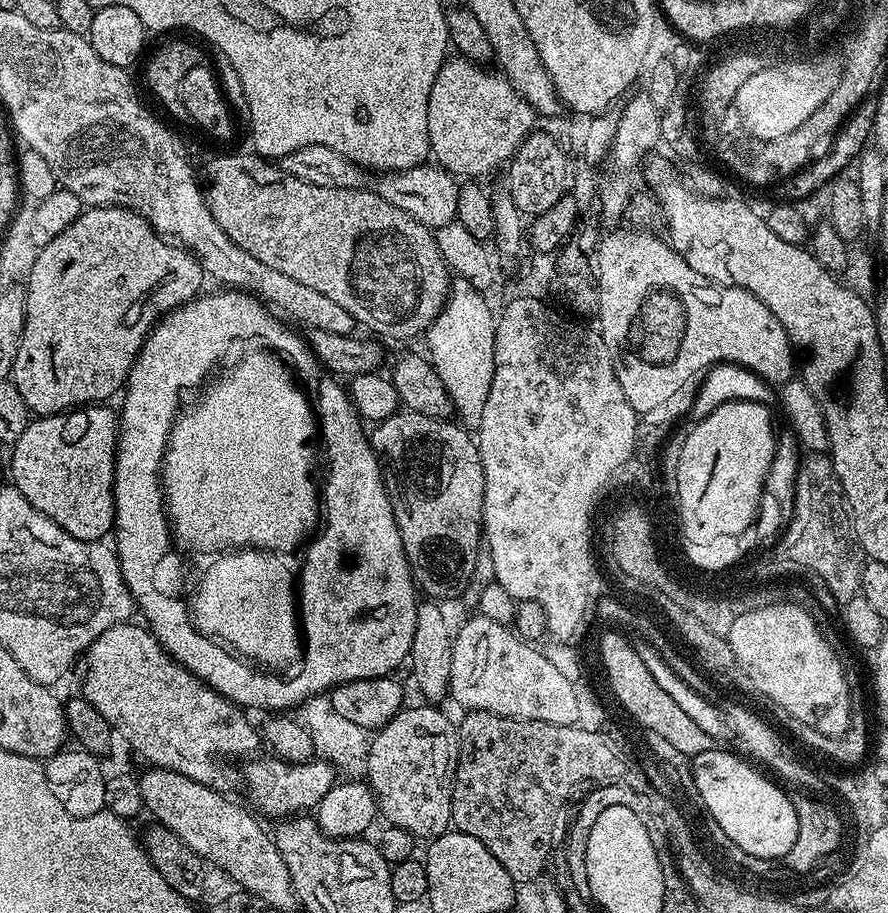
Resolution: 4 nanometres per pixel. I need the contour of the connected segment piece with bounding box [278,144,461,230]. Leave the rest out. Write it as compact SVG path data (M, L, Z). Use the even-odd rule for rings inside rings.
M311 144L302 146L298 150L290 150L290 154L279 157L278 163L280 169L286 174L299 178L301 182L310 182L310 186L350 190L351 188L364 188L367 185L371 191L386 198L386 202L398 206L398 210L406 210L410 218L414 218L419 224L424 224L433 230L456 220L456 211L460 205L461 185L451 172L432 162L416 164L401 172L376 172L369 175L359 164L350 162L350 158L338 154L338 150L330 150L330 146Z

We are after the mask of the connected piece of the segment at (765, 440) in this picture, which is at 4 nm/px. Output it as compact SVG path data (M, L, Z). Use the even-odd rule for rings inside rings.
M728 401L724 405L718 406L708 417L695 421L693 428L687 429L688 437L686 442L682 442L682 455L678 457L678 482L676 483L677 502L684 504L684 527L691 536L692 541L709 541L719 533L729 533L740 531L744 525L753 525L756 520L756 507L760 504L760 495L765 495L766 481L769 472L772 471L772 457L776 454L777 433L772 433L772 416L769 409L754 401Z

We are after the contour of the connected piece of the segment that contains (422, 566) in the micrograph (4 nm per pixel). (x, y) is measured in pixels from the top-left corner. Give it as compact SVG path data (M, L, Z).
M407 410L395 412L390 418L379 421L373 428L376 429L371 429L370 432L372 449L375 450L376 457L380 459L381 465L386 466L383 469L384 489L388 491L388 497L392 503L394 518L398 522L398 530L402 534L402 546L404 547L404 553L408 559L408 568L412 571L412 578L417 589L419 589L423 595L424 592L428 595L425 597L435 598L440 602L444 602L444 599L446 599L447 596L453 596L453 598L459 597L464 587L470 582L471 574L474 571L475 558L477 557L478 548L482 541L484 471L482 470L482 462L480 461L480 450L477 441L474 439L473 433L459 423L453 422L451 419L439 420L433 416L409 412Z

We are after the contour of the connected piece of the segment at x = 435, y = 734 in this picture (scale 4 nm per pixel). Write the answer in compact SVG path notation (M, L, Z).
M405 706L401 708L399 714L388 723L385 728L379 729L371 737L371 744L368 748L368 754L366 759L366 767L368 766L368 777L366 777L366 783L369 788L372 789L373 795L376 797L376 807L381 817L385 816L387 823L393 828L401 828L406 830L413 836L413 838L424 839L424 842L431 842L436 839L437 836L441 836L443 832L449 831L452 828L452 790L449 787L449 783L456 776L456 759L460 753L460 734L457 725L452 724L452 720L444 712L439 712L439 707L436 706L424 706L428 708L411 708L411 706Z

